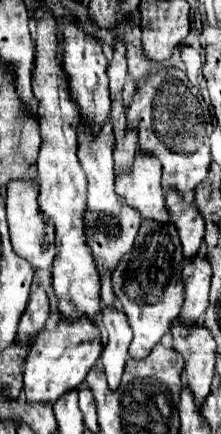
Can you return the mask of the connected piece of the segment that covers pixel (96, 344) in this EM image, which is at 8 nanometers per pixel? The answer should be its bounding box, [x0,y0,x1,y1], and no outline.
[24,318,102,404]

